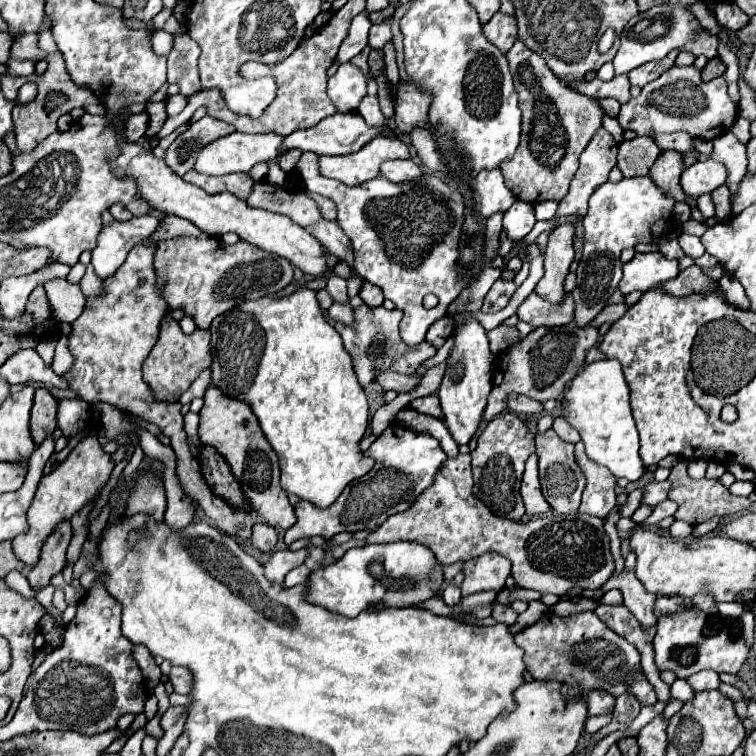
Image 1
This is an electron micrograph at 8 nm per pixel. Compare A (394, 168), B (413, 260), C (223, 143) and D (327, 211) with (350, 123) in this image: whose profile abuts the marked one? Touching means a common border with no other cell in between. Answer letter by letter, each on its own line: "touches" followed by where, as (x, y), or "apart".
A: apart
B: touches (312, 152)
C: touches (280, 145)
D: apart

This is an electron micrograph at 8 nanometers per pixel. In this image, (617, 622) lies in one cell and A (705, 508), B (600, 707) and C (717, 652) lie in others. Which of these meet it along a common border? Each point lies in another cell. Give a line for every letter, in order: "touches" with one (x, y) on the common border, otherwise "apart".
A: apart
B: apart
C: touches (654, 649)

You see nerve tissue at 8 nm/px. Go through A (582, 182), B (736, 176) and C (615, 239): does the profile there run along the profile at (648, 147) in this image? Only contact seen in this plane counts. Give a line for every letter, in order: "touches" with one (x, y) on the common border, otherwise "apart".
A: touches (616, 155)
B: apart
C: touches (635, 176)

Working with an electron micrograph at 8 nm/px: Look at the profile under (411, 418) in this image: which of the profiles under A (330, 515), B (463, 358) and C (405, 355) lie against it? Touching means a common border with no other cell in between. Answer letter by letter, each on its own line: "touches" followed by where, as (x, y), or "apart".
A: touches (425, 433)
B: touches (451, 434)
C: apart

